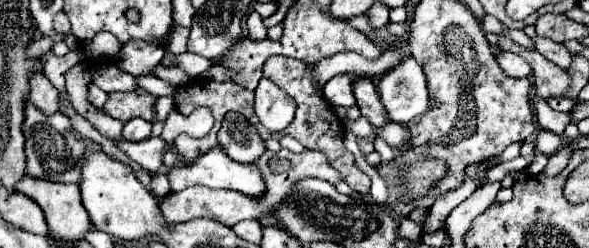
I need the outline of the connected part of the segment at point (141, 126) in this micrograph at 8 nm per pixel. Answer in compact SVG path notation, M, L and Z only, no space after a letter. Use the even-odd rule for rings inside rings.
M132 119L122 129L122 137L126 141L144 141L150 135L152 135L152 123L148 123L144 119Z

